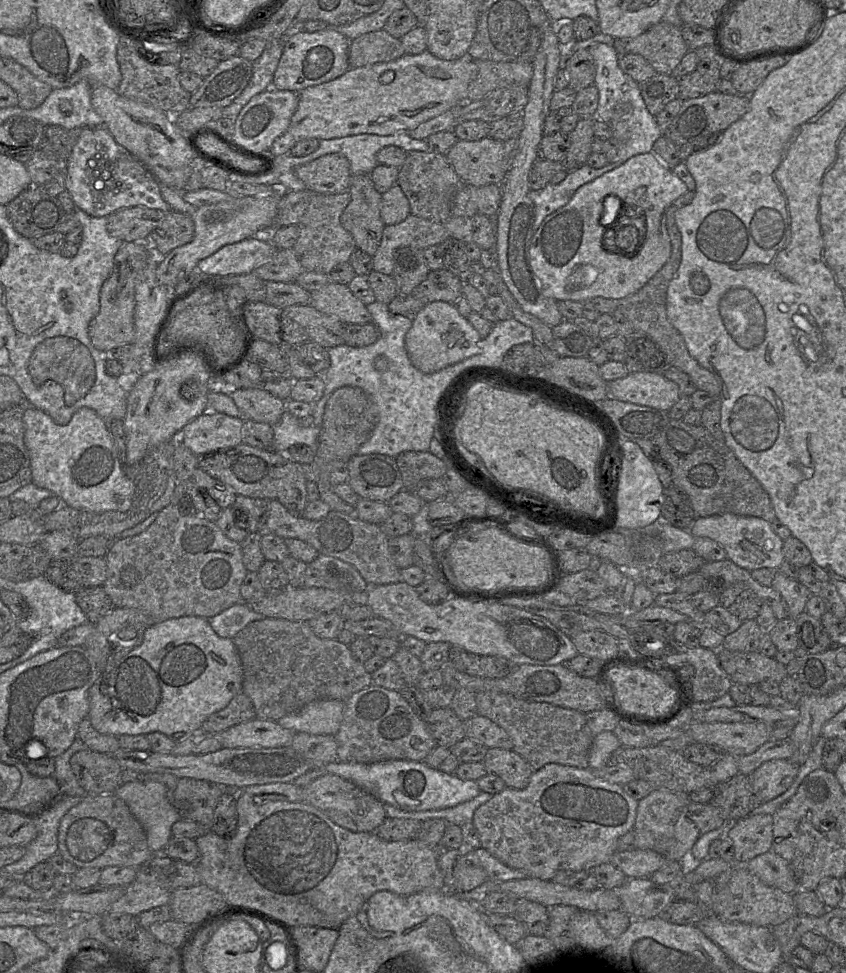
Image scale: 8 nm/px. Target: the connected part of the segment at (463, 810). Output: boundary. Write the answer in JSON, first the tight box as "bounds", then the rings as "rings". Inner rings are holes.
{"bounds":[384,791,491,826],"rings":[[[480,791],[473,799],[456,806],[429,811],[403,811],[390,804],[384,804],[384,808],[388,818],[407,818],[420,822],[432,818],[441,818],[449,824],[461,826],[466,822],[472,821],[475,810],[488,801],[491,796],[487,792]]]}

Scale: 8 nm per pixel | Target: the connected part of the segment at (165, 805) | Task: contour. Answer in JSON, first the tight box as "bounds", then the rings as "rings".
{"bounds":[113,781,179,854],"rings":[[[134,781],[121,783],[113,793],[127,804],[131,813],[143,826],[152,854],[162,853],[172,837],[173,824],[179,820],[168,801],[168,788],[156,781]]]}

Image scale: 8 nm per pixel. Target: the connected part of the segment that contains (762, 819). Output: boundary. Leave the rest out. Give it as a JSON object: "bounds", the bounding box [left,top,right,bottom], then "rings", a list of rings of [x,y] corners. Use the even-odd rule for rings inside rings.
{"bounds":[728,814,773,861],"rings":[[[749,814],[736,820],[728,832],[734,848],[734,859],[749,861],[771,850],[773,817],[770,814]]]}

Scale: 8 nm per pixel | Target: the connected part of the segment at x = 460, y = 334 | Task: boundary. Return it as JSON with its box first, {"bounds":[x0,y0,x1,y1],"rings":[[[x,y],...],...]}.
{"bounds":[405,301,481,374],"rings":[[[433,301],[423,305],[412,319],[405,336],[405,348],[411,363],[419,371],[430,374],[478,354],[481,337],[467,318],[460,315],[454,304]]]}

